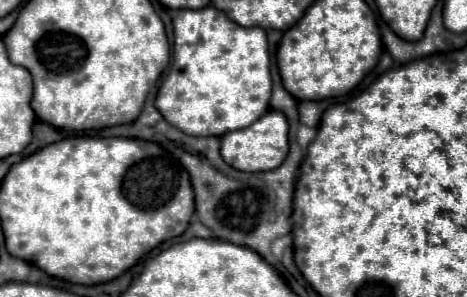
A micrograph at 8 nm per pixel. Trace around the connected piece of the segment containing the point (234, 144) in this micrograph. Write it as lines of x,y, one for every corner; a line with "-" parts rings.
268,111
256,123
244,127
240,131
230,131
230,133
222,135
220,141
222,141
220,155
230,167
234,167
238,171
248,171
248,173
270,171
270,169
276,169
288,153
288,121
286,121
284,113

